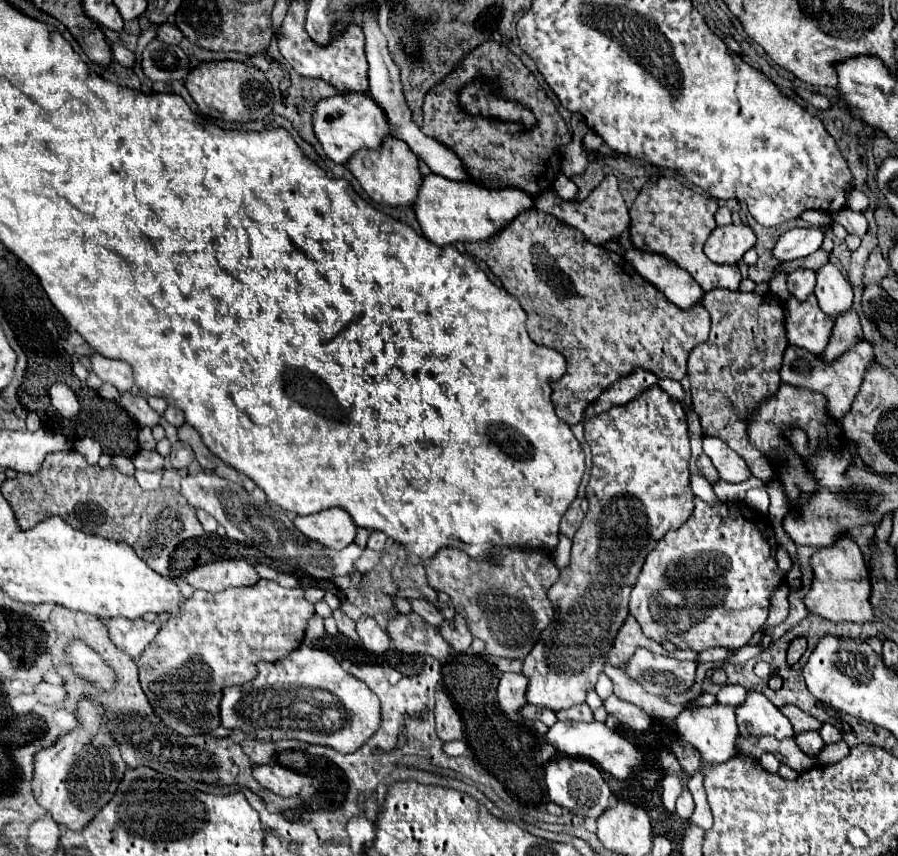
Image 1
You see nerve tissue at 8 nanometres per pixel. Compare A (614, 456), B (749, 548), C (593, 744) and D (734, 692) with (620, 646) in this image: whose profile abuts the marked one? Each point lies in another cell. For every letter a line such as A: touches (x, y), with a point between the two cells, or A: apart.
A: touches (615, 636)
B: touches (642, 630)
C: apart
D: apart

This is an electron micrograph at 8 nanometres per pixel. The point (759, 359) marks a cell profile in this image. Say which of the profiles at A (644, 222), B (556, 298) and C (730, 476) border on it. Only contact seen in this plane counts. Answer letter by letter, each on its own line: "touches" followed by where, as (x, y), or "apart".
A: touches (721, 287)
B: touches (704, 341)
C: touches (732, 450)

